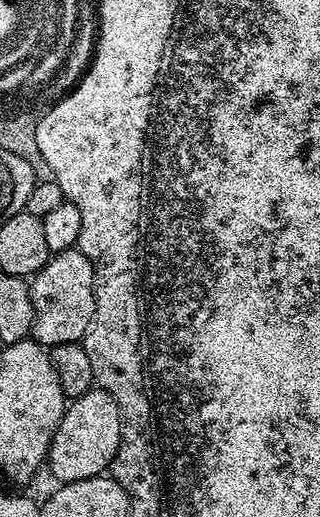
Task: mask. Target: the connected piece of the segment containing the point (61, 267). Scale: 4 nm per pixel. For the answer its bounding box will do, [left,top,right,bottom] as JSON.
[30,247,94,346]

